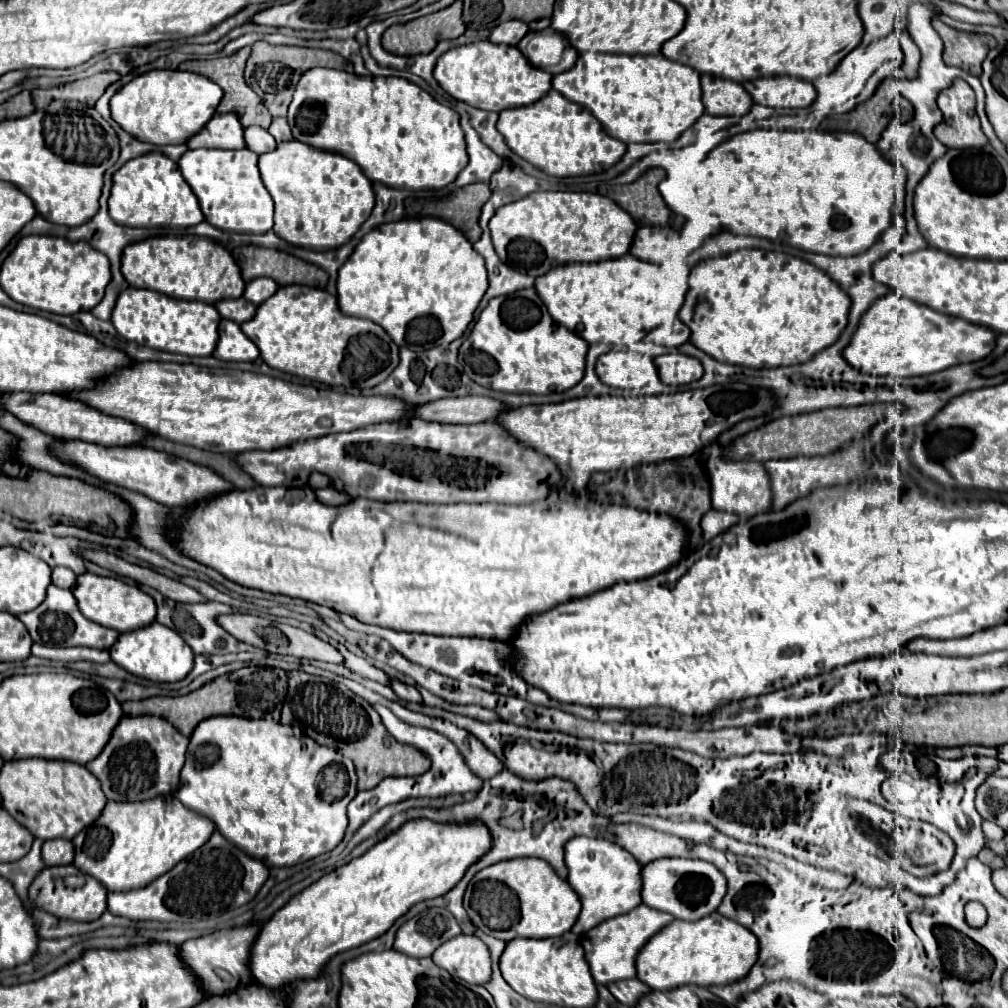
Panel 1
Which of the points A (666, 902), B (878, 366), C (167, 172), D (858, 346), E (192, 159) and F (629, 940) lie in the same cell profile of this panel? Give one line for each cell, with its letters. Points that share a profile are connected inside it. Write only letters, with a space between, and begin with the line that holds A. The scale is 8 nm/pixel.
A
B D
C
E
F

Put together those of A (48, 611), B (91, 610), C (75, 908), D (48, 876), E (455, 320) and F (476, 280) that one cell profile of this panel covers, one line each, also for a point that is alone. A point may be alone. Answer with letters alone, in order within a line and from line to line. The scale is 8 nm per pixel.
A
B
C D
E F

